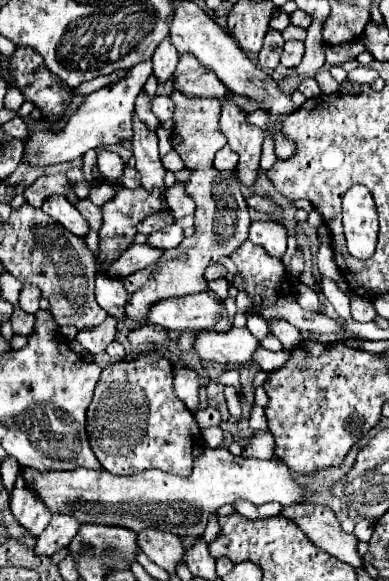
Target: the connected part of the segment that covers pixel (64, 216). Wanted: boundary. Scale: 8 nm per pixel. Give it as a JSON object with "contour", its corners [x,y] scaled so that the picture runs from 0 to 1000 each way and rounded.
{"contour":[[[129,337],[113,351],[108,361],[134,372],[144,382],[154,382],[165,392],[190,399],[195,406],[221,406],[226,399],[226,382],[206,372],[206,365],[165,341],[165,337]]]}

